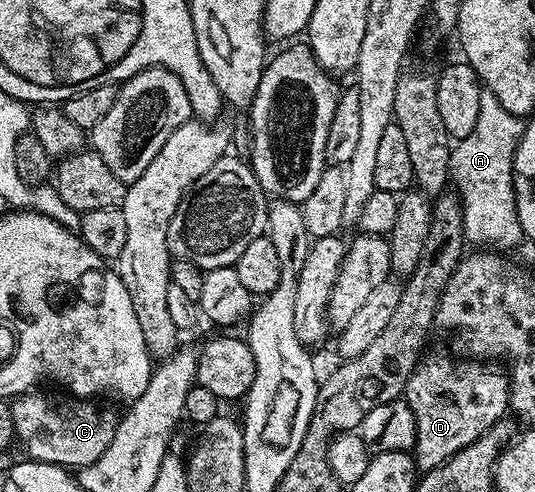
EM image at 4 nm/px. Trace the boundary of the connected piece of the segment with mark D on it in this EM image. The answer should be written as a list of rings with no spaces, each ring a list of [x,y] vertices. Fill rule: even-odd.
[[[436,352],[433,356],[425,355],[417,363],[416,371],[410,374],[410,378],[404,387],[402,399],[409,404],[413,412],[414,422],[416,423],[416,445],[414,447],[414,459],[416,467],[421,473],[434,470],[442,466],[451,456],[458,454],[470,442],[482,438],[486,430],[490,430],[502,419],[505,419],[509,411],[508,402],[508,378],[503,371],[483,372],[479,368],[479,363],[464,362],[461,368],[456,368],[456,364],[448,356]]]

